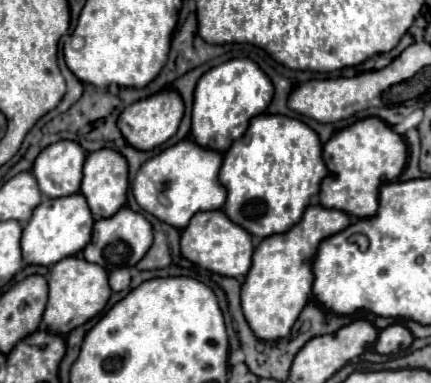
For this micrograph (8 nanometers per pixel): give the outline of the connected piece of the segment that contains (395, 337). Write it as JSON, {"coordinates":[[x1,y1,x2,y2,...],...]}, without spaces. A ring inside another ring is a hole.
{"coordinates":[[392,324,378,334,374,348,380,354,394,354,394,352,404,352,406,348,410,348,412,342,414,342,414,336,404,324]]}

